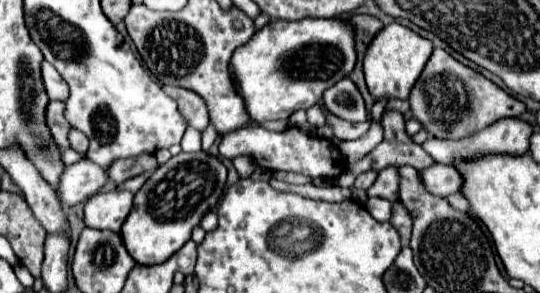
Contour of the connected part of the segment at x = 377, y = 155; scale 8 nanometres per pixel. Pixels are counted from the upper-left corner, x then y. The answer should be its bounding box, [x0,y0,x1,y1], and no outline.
[338,112,435,188]

